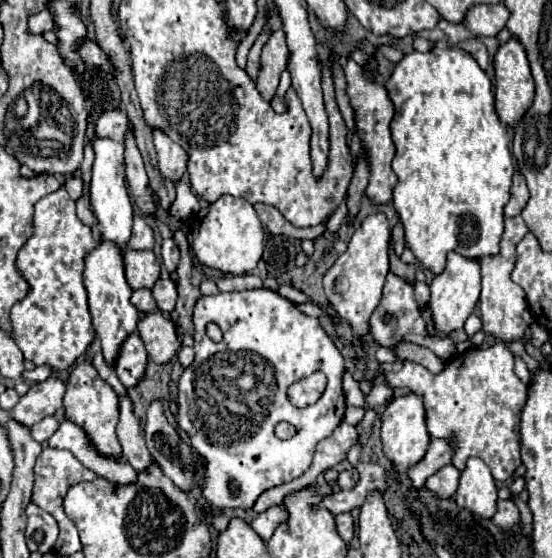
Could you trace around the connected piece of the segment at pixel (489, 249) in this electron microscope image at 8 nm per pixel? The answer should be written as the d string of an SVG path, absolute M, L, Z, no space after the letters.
M434 46L428 52L412 50L406 54L388 78L386 90L394 104L394 118L390 122L396 146L392 170L398 176L394 208L406 230L406 246L416 254L418 262L434 274L444 270L450 250L468 258L498 254L500 236L504 232L504 206L510 200L514 160L508 148L506 126L502 126L494 112L494 92L486 72L466 50L456 46L442 50Z

